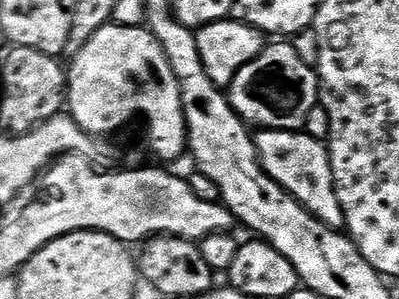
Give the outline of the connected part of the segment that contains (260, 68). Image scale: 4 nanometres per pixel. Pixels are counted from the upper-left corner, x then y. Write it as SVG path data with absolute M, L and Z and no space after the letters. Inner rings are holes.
M284 39L277 40L275 43L277 45L265 44L264 50L253 61L246 63L246 67L238 71L238 75L234 75L232 84L227 86L226 96L233 111L249 127L257 125L255 128L260 131L266 129L300 131L306 123L306 115L310 115L310 111L319 102L320 78L313 66L302 63L302 59L298 59L298 51L294 51L291 43Z

